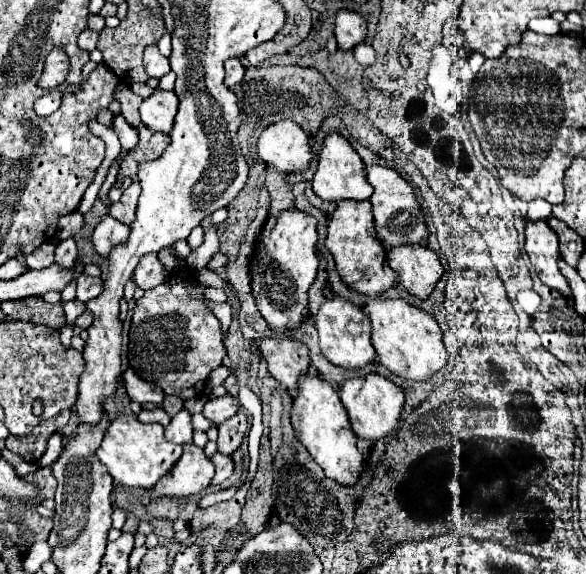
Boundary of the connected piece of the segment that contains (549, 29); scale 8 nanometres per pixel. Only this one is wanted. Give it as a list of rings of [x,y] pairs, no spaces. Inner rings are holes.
[[[552,17],[533,19],[530,21],[528,28],[548,36],[557,35],[561,32],[560,24]]]

